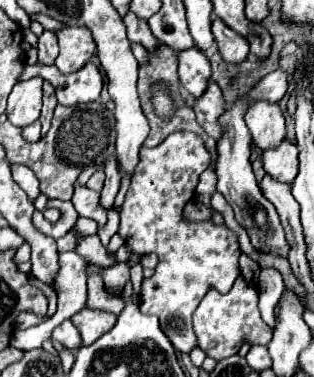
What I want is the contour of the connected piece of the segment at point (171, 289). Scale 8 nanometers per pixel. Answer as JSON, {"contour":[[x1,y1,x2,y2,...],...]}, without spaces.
{"contour":[[175,132,163,140,163,144,155,148,141,148,139,164,135,166,131,186,127,190,125,202,121,206,121,226,119,234,123,240,133,248,135,254,147,254,155,252,159,256,159,264,155,268,155,274,141,284,141,312,143,314,155,314,159,318,159,324,165,332,165,336,171,340,171,344,179,352,191,352,195,348,195,332,191,328,191,316,207,290,213,286,219,292,229,292,235,278,239,276,239,244,237,236,227,226,217,226,211,220,207,222,183,222,183,206,193,198,199,174,209,166,209,152,203,146,203,140,191,132]]}

